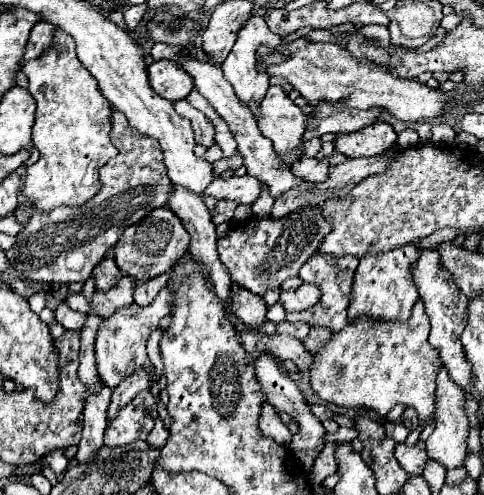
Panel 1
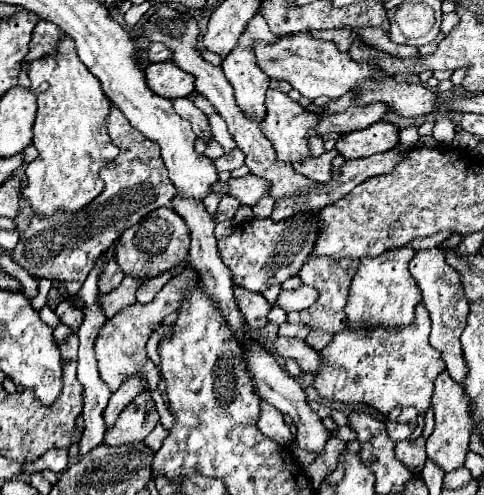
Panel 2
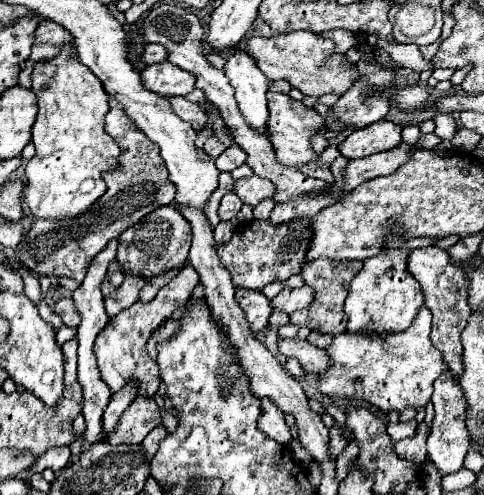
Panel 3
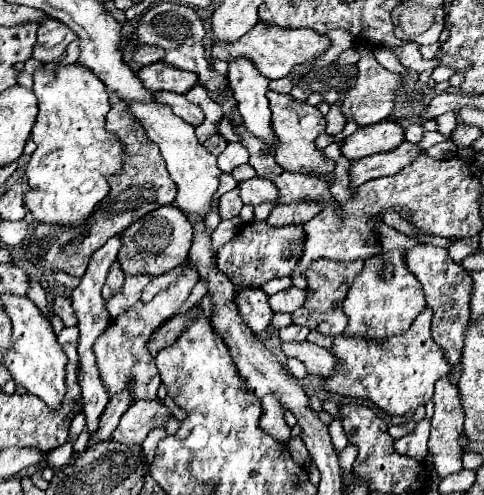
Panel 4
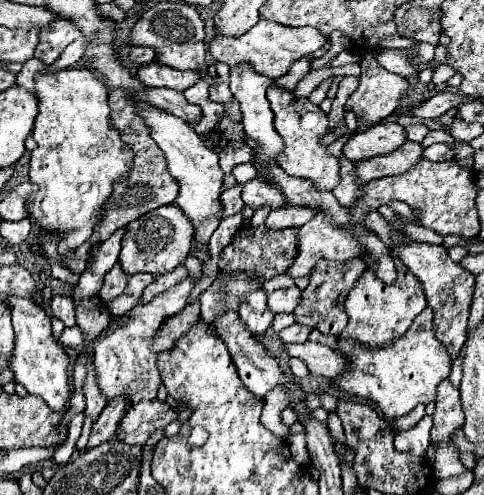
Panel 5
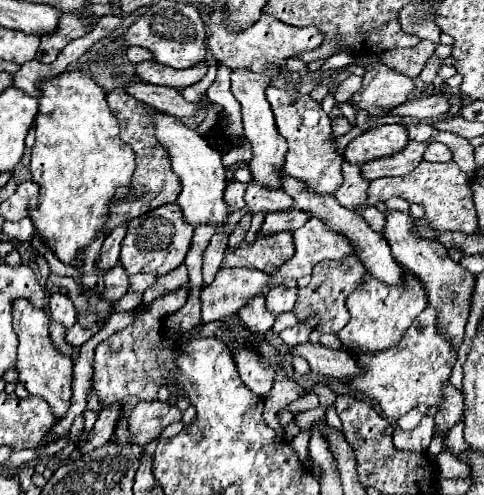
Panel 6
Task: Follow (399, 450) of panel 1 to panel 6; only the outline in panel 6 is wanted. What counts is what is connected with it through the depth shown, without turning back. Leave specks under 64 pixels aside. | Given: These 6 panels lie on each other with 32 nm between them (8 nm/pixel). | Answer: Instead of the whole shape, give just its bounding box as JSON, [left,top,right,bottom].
[394,416,434,454]

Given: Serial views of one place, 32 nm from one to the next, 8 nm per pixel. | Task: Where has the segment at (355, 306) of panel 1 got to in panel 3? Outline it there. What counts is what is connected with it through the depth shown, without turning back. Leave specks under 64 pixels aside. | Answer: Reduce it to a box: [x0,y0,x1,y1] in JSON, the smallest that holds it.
[344,248,424,334]

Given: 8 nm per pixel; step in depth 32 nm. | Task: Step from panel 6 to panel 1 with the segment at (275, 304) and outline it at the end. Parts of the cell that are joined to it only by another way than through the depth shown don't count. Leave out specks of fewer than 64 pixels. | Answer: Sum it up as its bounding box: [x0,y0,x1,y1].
[280,284,320,312]

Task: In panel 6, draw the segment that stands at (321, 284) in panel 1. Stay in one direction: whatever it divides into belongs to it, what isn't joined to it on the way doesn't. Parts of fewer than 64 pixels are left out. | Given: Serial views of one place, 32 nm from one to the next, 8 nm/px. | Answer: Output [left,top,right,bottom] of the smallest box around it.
[294,256,366,334]

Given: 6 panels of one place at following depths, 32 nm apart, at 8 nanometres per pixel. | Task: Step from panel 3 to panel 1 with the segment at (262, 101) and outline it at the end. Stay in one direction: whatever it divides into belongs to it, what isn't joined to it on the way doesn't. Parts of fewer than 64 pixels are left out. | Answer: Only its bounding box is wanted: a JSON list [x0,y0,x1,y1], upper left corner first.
[222,16,282,102]

